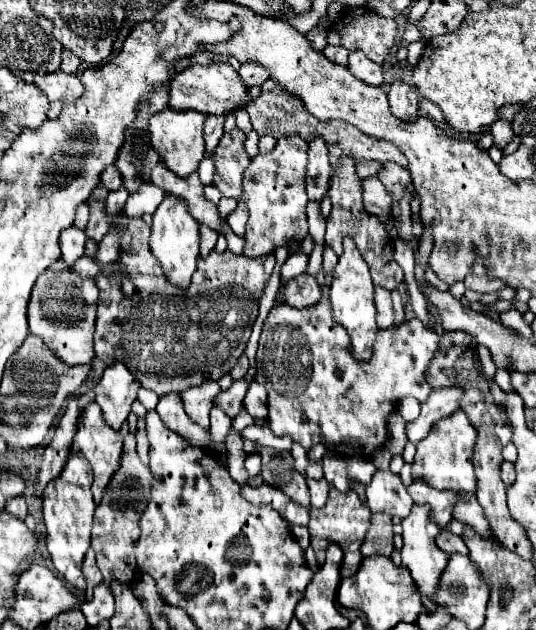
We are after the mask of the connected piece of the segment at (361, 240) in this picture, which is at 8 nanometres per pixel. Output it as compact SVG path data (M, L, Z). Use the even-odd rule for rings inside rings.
M351 156L339 158L339 166L333 170L333 176L331 176L329 198L333 202L333 208L331 208L331 214L327 218L325 244L329 244L335 250L335 254L339 256L337 246L341 246L341 238L351 236L355 240L361 256L369 264L373 282L377 286L387 288L387 290L393 290L395 286L399 286L403 282L403 270L393 258L393 240L389 238L385 224L377 216L365 212L365 206L363 206L363 200L361 200L361 178L355 172L355 160Z

